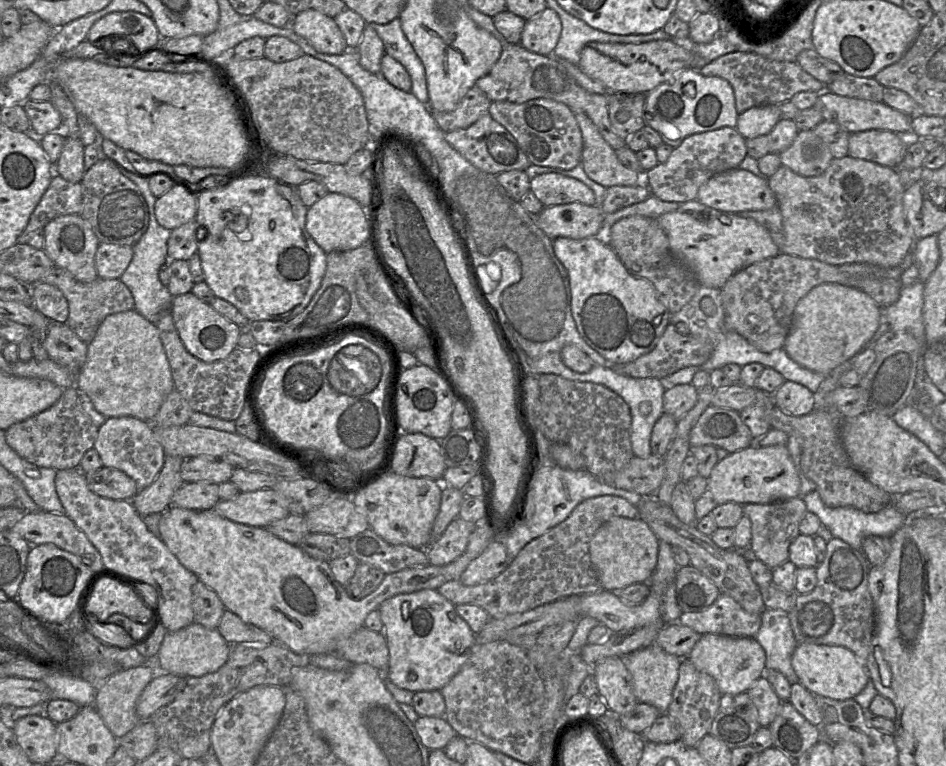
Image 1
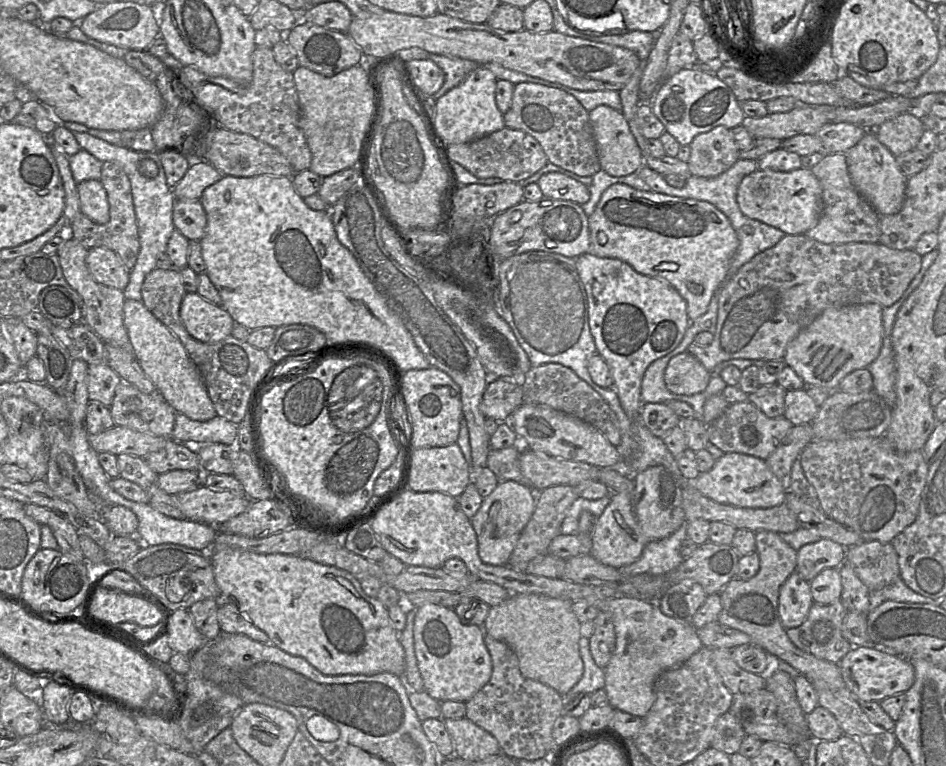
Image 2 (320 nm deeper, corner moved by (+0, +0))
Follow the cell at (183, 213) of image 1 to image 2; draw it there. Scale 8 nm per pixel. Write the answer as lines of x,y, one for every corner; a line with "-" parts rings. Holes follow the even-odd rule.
193,158
182,179
172,189
175,200
199,200
204,189
216,183
222,178
222,176
227,175
223,175
220,171
203,159
195,160
195,158

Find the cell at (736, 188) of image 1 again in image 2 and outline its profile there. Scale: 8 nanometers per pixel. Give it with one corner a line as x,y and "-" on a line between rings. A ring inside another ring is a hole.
802,167
789,172
758,169
742,179
736,199
745,216
773,226
786,235
805,234
818,224
823,212
822,186
810,169

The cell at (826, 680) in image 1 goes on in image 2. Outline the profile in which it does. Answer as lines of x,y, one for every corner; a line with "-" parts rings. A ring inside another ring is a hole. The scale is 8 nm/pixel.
852,647
837,664
846,688
858,701
879,702
905,693
914,682
914,668
909,660
871,647

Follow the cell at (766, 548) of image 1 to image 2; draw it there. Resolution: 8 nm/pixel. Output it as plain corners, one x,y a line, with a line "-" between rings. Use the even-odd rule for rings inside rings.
767,530
755,532
756,552
760,567
757,574
748,580
733,578
719,593
722,610
717,622
739,630
751,638
754,644
766,651
772,659
788,663
799,674
804,675
816,688
848,690
837,663
818,659
798,649
788,638
778,612
778,598
782,584
796,571
797,550
787,544
779,533

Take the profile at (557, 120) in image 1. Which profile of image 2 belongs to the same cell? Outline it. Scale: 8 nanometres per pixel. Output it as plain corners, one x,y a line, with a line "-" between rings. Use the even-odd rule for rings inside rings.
518,83
514,86
511,107
503,118
505,127
533,136
550,163
580,176
592,177
601,169
589,111
571,94
542,84

